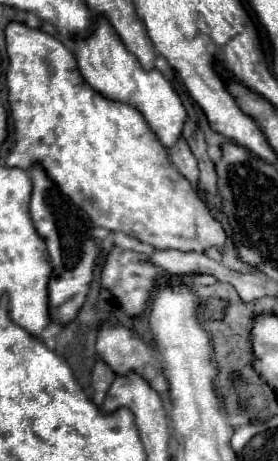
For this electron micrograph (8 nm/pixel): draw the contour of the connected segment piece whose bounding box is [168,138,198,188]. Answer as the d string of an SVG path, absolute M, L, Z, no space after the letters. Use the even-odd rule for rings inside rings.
M180 138L176 142L176 146L168 152L170 154L170 160L172 164L178 168L178 172L190 180L190 184L194 188L198 188L198 162L194 158L194 154L190 152L188 144L184 142L184 138Z

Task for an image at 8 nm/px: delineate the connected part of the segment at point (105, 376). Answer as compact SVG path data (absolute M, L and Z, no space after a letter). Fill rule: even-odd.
M96 362L94 366L94 372L92 372L92 388L94 388L94 404L100 406L104 402L104 396L114 380L114 372L104 364L104 362Z

